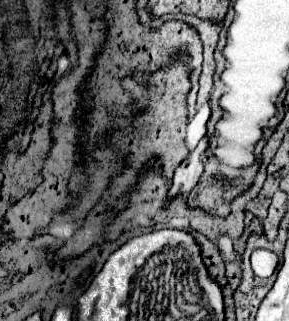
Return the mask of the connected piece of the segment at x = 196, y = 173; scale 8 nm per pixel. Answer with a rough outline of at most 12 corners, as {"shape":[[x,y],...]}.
{"shape":[[210,138],[198,146],[176,168],[168,200],[190,194],[204,170],[202,156]]}

